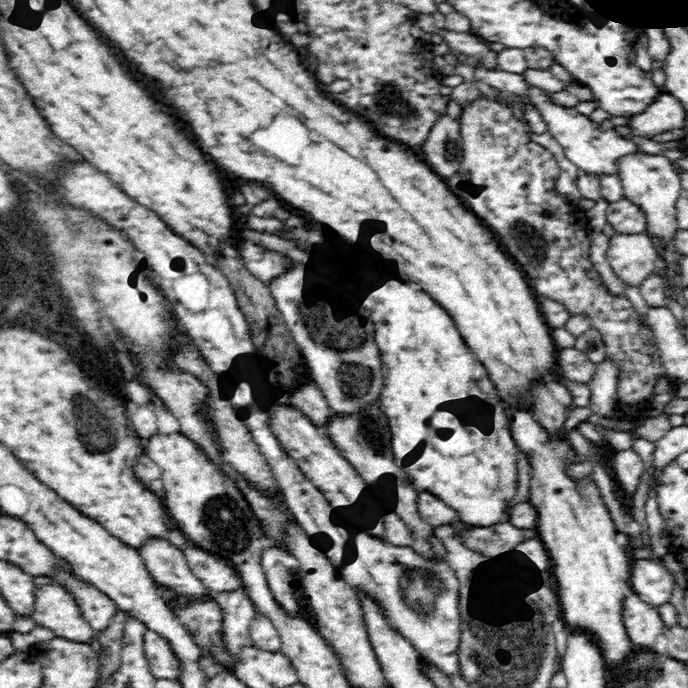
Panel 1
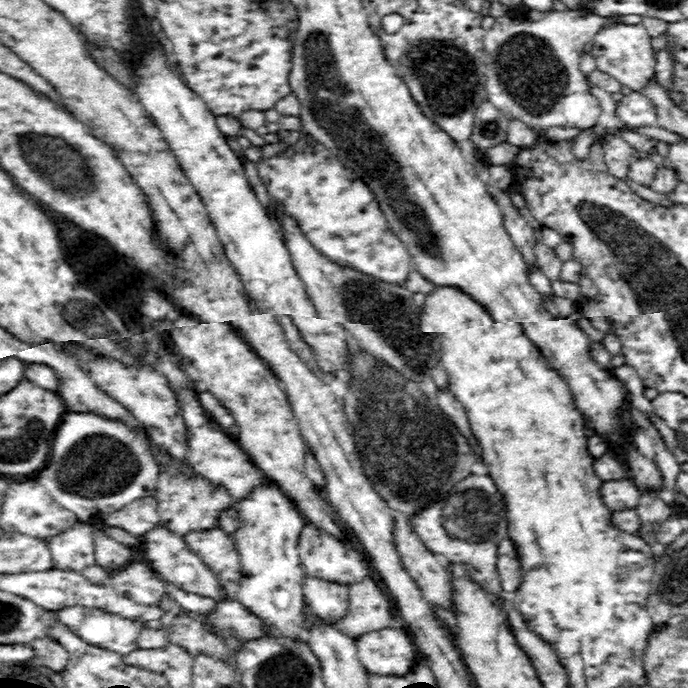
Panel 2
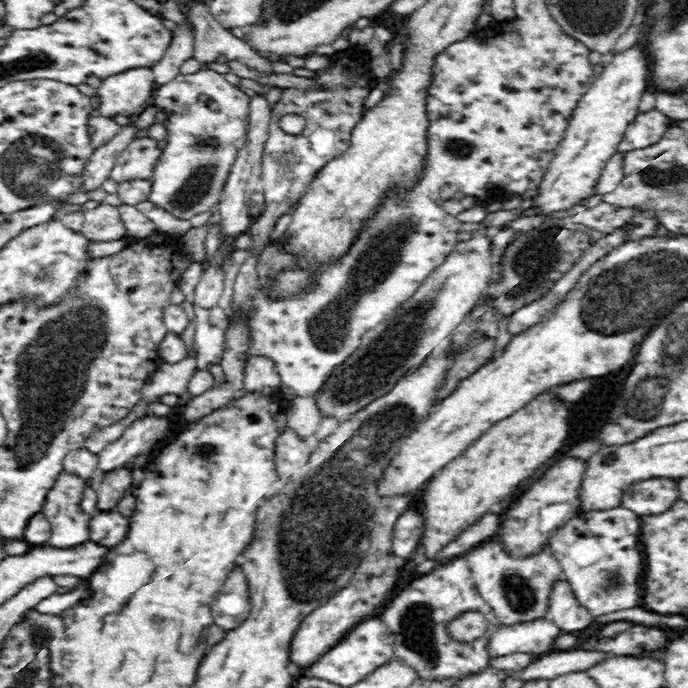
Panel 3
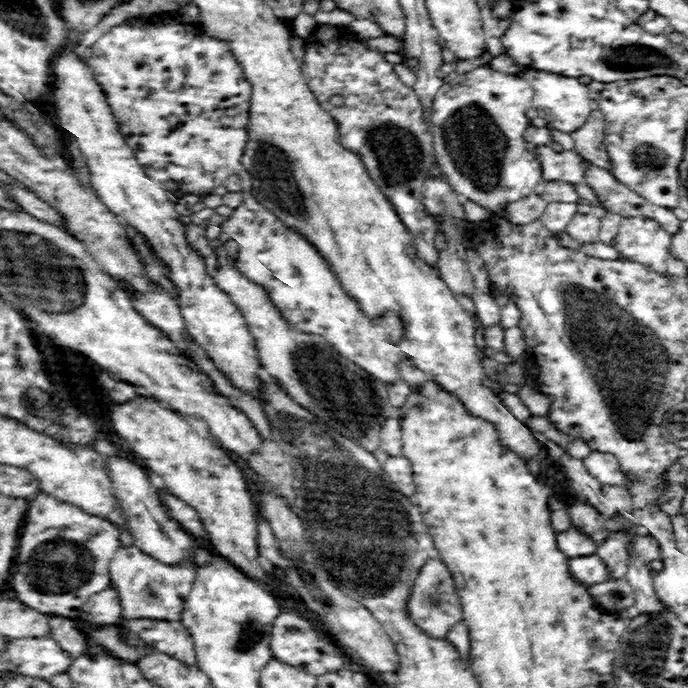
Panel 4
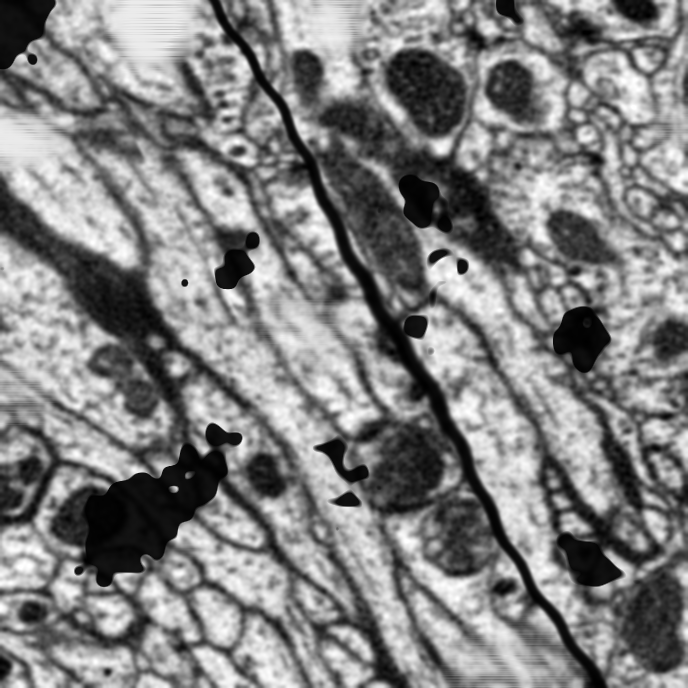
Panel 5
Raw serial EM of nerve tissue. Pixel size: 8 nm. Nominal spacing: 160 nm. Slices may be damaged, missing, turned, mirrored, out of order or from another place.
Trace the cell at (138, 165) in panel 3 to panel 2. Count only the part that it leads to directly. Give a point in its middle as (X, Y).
(636, 110)

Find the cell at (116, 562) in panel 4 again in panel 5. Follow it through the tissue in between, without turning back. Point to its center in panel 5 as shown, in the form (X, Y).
(183, 573)

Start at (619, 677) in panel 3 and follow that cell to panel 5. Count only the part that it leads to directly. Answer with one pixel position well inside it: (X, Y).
(67, 587)

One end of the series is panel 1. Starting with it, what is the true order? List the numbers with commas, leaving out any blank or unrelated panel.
1, 5, 2, 4, 3

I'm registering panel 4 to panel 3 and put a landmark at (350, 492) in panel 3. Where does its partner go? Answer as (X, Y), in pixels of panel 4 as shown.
(322, 486)

